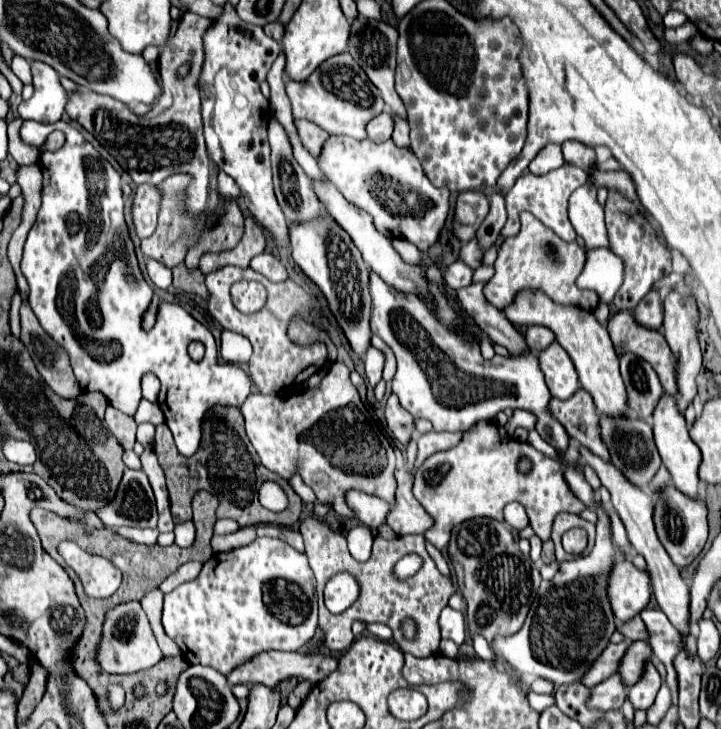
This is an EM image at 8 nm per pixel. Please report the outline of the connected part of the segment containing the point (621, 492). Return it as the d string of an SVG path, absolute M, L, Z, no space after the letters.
M578 447L580 457L586 461L586 465L590 465L596 475L600 477L602 485L610 491L612 495L612 505L618 511L626 531L628 531L628 539L632 543L632 547L646 559L648 563L648 573L652 579L652 591L654 597L660 605L660 609L666 613L666 617L670 619L670 623L682 633L688 635L688 585L680 575L680 569L672 563L670 555L666 553L666 549L662 547L658 535L656 535L656 527L654 527L654 499L650 493L632 487L632 483L628 483L628 479L624 479L624 475L620 471L616 471L616 467L612 467L612 463L600 459L598 455L594 455L590 449L586 447Z

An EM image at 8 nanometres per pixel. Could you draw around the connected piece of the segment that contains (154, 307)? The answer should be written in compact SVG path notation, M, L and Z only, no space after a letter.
M154 297L154 299L150 301L150 305L148 305L148 309L144 311L144 315L142 315L142 329L144 329L144 331L148 331L148 329L154 327L156 311L158 311L158 303L160 303L160 297Z

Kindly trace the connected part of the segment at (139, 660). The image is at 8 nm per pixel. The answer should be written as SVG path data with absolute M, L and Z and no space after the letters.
M138 601L120 603L106 613L102 637L100 637L98 651L96 651L96 661L104 671L108 671L108 673L136 673L136 671L154 667L156 661L160 661L160 659L162 659L162 653L158 649L154 635L152 635L146 613L142 611Z

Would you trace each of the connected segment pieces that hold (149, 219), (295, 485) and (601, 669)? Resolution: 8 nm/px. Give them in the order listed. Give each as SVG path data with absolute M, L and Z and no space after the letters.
M140 185L136 189L132 201L132 221L136 227L136 235L140 239L150 237L156 230L158 201L160 201L160 193L154 189L154 185Z
M292 475L292 477L288 479L288 483L290 483L290 487L300 495L300 499L302 499L304 503L314 503L314 501L316 501L314 491L300 479L300 475Z
M622 641L618 645L608 645L600 657L596 657L590 665L590 669L584 673L584 677L580 679L582 685L586 687L594 687L596 683L608 679L610 675L616 673L616 663L620 663L620 655L624 655L624 647L628 647L628 641Z

